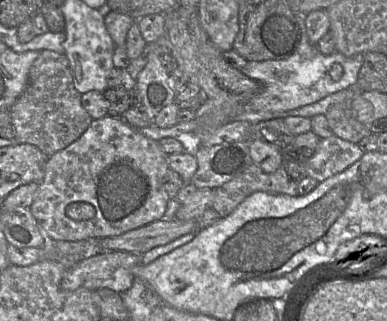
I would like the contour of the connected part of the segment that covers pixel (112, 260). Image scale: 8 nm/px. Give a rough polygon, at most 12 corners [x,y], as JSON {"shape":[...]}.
{"shape":[[126,251],[94,255],[68,269],[66,291],[133,285],[141,256]]}

